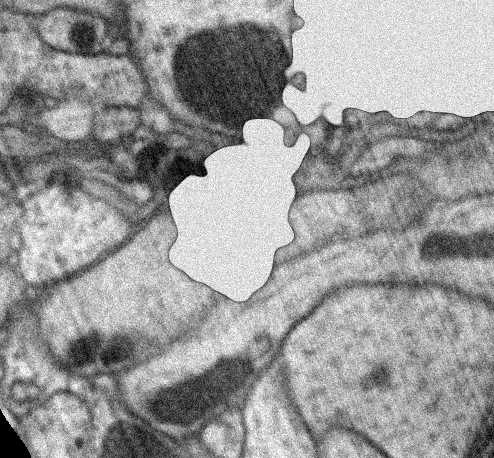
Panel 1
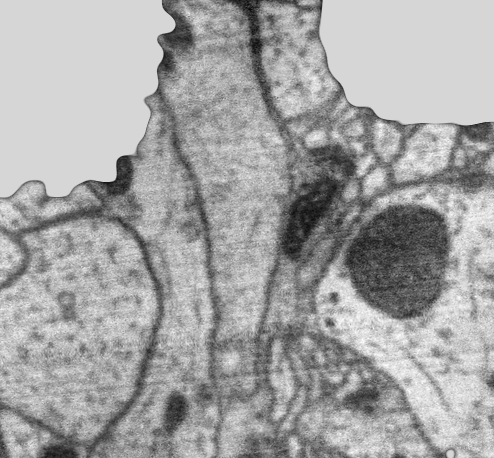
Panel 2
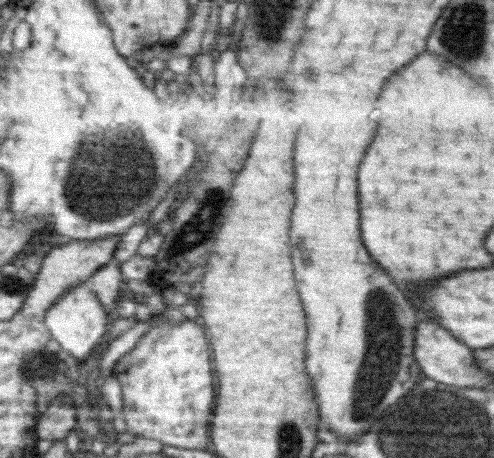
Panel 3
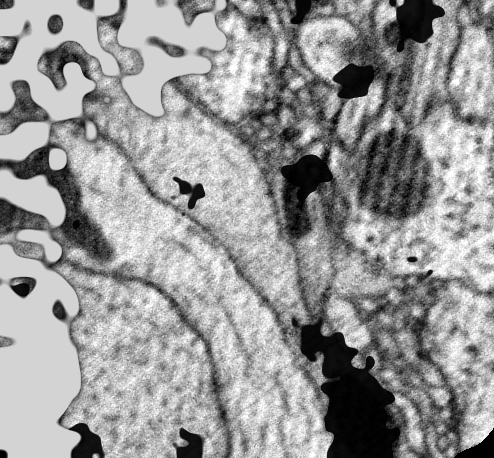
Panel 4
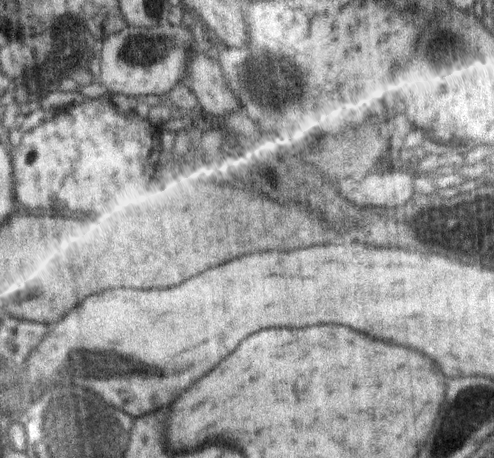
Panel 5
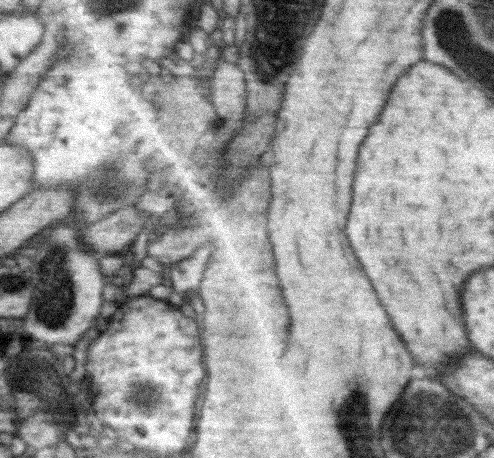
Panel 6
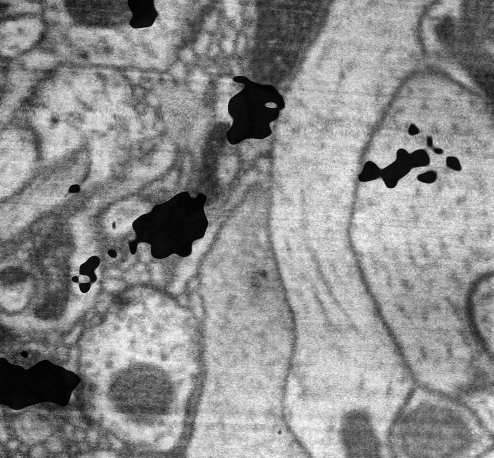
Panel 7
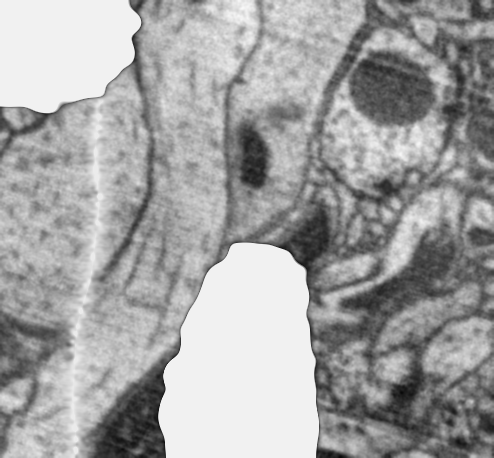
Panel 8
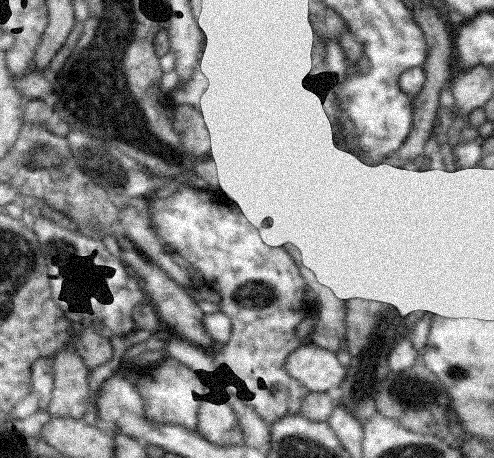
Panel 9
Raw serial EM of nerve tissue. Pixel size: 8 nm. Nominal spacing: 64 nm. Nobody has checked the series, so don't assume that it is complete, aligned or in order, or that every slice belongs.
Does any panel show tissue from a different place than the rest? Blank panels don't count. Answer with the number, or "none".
9

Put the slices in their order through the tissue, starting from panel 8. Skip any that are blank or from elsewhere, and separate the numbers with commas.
8, 7, 6, 5, 4, 3, 2, 1

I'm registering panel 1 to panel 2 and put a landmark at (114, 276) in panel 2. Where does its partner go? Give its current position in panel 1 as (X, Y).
(330, 343)

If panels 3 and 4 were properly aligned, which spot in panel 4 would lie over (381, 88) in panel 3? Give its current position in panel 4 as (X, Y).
(231, 429)

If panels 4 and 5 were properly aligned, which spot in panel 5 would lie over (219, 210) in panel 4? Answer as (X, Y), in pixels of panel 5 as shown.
(222, 240)

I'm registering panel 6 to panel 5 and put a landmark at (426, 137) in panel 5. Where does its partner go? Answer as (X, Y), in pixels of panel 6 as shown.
(184, 39)

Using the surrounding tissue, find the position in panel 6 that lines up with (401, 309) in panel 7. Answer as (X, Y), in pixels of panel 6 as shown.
(398, 304)

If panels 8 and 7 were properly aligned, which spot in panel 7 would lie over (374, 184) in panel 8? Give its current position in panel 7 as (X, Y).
(133, 297)

